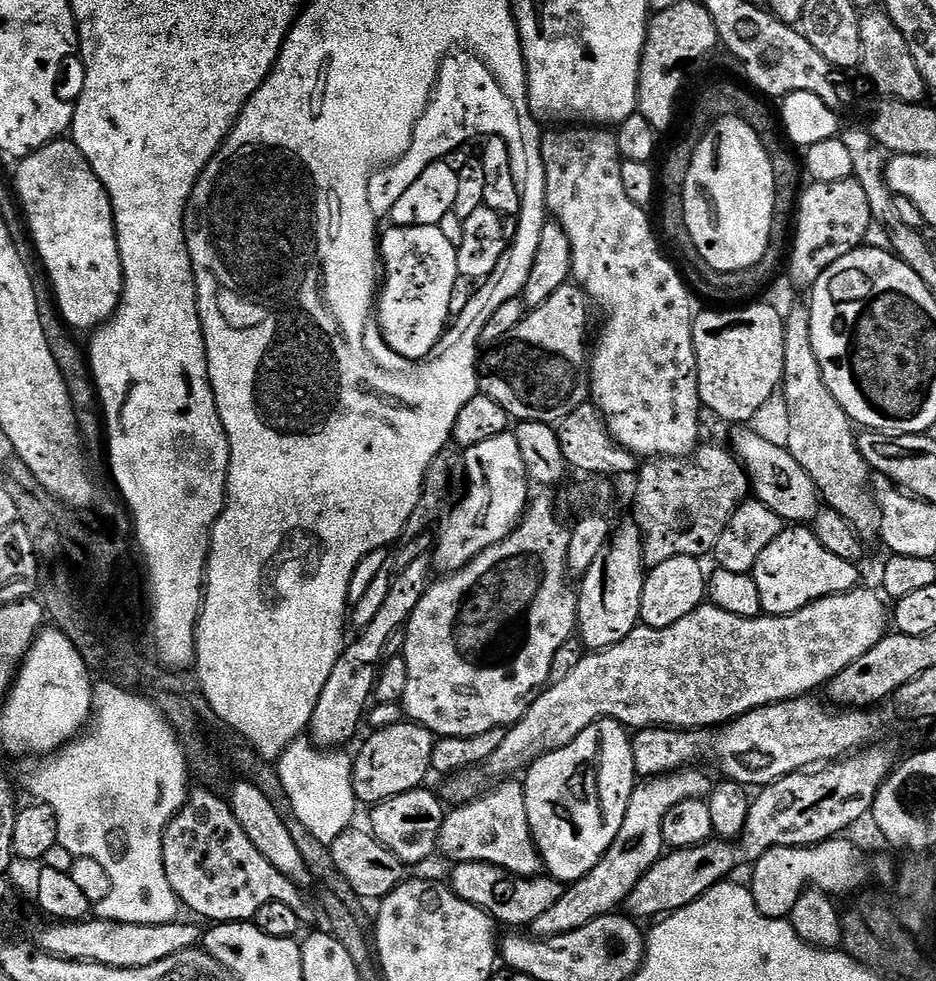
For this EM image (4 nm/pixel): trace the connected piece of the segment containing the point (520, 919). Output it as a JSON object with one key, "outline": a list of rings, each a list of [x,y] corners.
{"outline":[[[462,862],[452,864],[452,880],[450,887],[462,902],[470,902],[470,906],[478,906],[486,915],[492,917],[497,925],[509,924],[509,929],[527,929],[541,914],[546,914],[558,898],[562,898],[565,885],[555,880],[553,876],[515,876],[510,870],[502,870],[486,862]]]}

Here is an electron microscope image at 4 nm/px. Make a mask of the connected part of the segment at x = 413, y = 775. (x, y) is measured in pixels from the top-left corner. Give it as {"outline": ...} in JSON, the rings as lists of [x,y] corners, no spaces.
{"outline":[[[405,722],[375,729],[371,735],[372,737],[361,746],[360,753],[355,753],[352,762],[352,785],[357,801],[361,805],[380,804],[383,800],[389,800],[398,794],[406,794],[410,790],[421,787],[427,781],[424,779],[432,772],[432,745],[434,743],[430,730],[426,730],[420,724]]]}

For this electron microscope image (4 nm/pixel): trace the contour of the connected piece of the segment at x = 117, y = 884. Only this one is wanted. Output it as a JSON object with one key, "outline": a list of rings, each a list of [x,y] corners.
{"outline":[[[97,679],[92,686],[92,711],[94,719],[91,721],[90,727],[83,734],[69,740],[63,748],[51,753],[43,762],[37,763],[40,765],[37,766],[36,773],[25,782],[24,788],[28,792],[33,792],[36,795],[33,797],[37,801],[49,804],[54,810],[54,814],[58,818],[56,842],[66,846],[66,850],[70,850],[73,858],[77,856],[94,858],[94,862],[101,864],[106,869],[106,874],[110,874],[110,894],[106,894],[106,898],[102,898],[102,902],[94,905],[95,919],[113,920],[114,922],[126,922],[130,920],[138,924],[169,924],[170,921],[177,919],[181,915],[182,905],[170,886],[170,878],[166,878],[166,866],[162,858],[162,842],[164,841],[166,826],[176,817],[176,811],[188,801],[190,795],[190,787],[188,788],[190,773],[187,759],[184,756],[183,746],[180,744],[179,738],[171,726],[171,722],[161,709],[156,709],[148,701],[151,699],[147,695],[141,694],[136,690],[129,690],[113,682],[111,679],[103,679]]]}

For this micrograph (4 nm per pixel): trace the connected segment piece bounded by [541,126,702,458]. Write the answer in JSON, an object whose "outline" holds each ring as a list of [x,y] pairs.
{"outline":[[[560,126],[560,127],[557,127],[557,128],[560,128],[560,129],[558,129],[558,130],[557,130],[557,132],[549,132],[549,130],[548,130],[548,131],[545,131],[545,132],[544,132],[544,133],[543,133],[543,136],[542,136],[542,138],[541,138],[541,146],[542,146],[542,162],[543,162],[543,163],[544,163],[544,165],[545,165],[545,166],[546,166],[546,202],[547,202],[547,203],[548,203],[548,211],[549,211],[549,213],[551,213],[551,215],[552,215],[552,216],[553,216],[553,217],[554,217],[554,218],[555,218],[555,219],[556,219],[556,221],[557,221],[557,222],[559,222],[559,224],[560,224],[560,225],[561,225],[561,226],[562,226],[562,230],[566,230],[566,238],[570,238],[570,254],[571,254],[571,255],[572,255],[572,274],[571,274],[571,279],[572,279],[572,280],[573,280],[573,281],[575,281],[575,283],[577,283],[577,284],[579,284],[579,285],[580,285],[580,287],[581,287],[581,288],[583,288],[583,290],[584,290],[584,293],[586,293],[586,295],[587,295],[587,296],[588,296],[588,298],[589,298],[589,301],[591,301],[591,303],[592,303],[592,304],[593,304],[593,305],[596,305],[596,304],[601,304],[601,306],[602,306],[602,307],[604,307],[604,312],[605,312],[605,314],[606,314],[606,315],[608,315],[608,321],[606,321],[606,322],[605,322],[605,324],[604,324],[604,329],[602,329],[602,330],[601,330],[601,332],[600,332],[600,337],[598,337],[598,338],[597,338],[597,340],[596,340],[596,344],[595,344],[595,340],[594,340],[594,347],[593,347],[593,348],[592,348],[592,349],[591,349],[591,352],[590,352],[590,400],[591,400],[591,403],[593,403],[593,404],[595,404],[595,406],[596,406],[596,408],[597,408],[597,409],[598,409],[598,411],[600,411],[600,416],[601,416],[601,418],[603,418],[603,420],[604,420],[604,427],[605,427],[605,428],[607,428],[607,429],[608,429],[608,432],[609,432],[609,433],[610,433],[610,435],[612,435],[612,436],[613,436],[613,438],[615,438],[615,440],[616,440],[616,441],[617,441],[617,442],[619,442],[619,443],[620,443],[620,444],[621,444],[621,445],[622,445],[622,446],[623,446],[623,447],[624,447],[624,448],[625,448],[625,449],[626,449],[626,450],[630,450],[630,451],[631,451],[631,452],[632,452],[632,453],[634,453],[634,454],[635,454],[635,456],[636,456],[636,457],[637,457],[637,458],[659,458],[659,457],[662,457],[662,456],[686,456],[686,455],[689,455],[689,454],[691,454],[691,453],[693,453],[693,452],[695,452],[695,451],[696,451],[696,449],[697,449],[697,447],[698,447],[698,445],[699,445],[699,444],[700,444],[700,443],[701,443],[701,440],[700,440],[700,412],[701,412],[701,413],[702,413],[702,405],[701,405],[701,402],[700,402],[700,391],[699,391],[699,390],[698,390],[698,366],[697,366],[697,365],[696,365],[696,355],[695,355],[695,354],[694,354],[694,338],[693,338],[693,337],[692,337],[692,322],[693,322],[693,319],[694,319],[694,307],[693,307],[693,308],[692,308],[692,296],[691,296],[691,294],[690,294],[690,293],[688,293],[688,288],[687,288],[687,286],[686,286],[686,285],[684,285],[684,280],[683,280],[683,278],[682,278],[682,277],[680,277],[680,272],[679,272],[679,270],[678,270],[678,269],[676,269],[676,268],[675,268],[675,266],[674,266],[674,265],[672,265],[672,264],[671,264],[671,262],[670,262],[670,261],[668,261],[668,260],[667,260],[667,258],[666,258],[666,257],[664,257],[664,256],[663,256],[663,254],[662,254],[662,253],[660,253],[660,248],[659,248],[659,246],[658,246],[658,245],[656,245],[656,236],[655,236],[655,234],[654,234],[654,233],[652,233],[652,224],[651,224],[651,222],[650,222],[650,221],[648,221],[648,216],[647,216],[647,215],[648,215],[648,214],[649,214],[649,213],[648,213],[648,212],[647,212],[647,211],[645,211],[645,209],[642,209],[642,208],[639,208],[639,207],[638,207],[638,205],[636,205],[636,204],[635,204],[635,203],[634,203],[634,202],[630,202],[630,197],[629,197],[629,196],[627,196],[627,194],[626,194],[626,190],[625,190],[625,189],[624,189],[624,188],[623,188],[623,186],[622,186],[622,157],[621,157],[621,155],[620,155],[620,151],[619,151],[619,150],[618,150],[618,146],[617,146],[617,145],[616,145],[616,137],[615,137],[615,135],[613,135],[613,133],[612,133],[612,132],[611,132],[611,131],[608,131],[608,130],[605,130],[605,129],[604,129],[604,128],[603,128],[603,127],[600,127],[600,126]]]}

